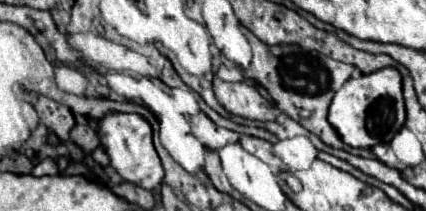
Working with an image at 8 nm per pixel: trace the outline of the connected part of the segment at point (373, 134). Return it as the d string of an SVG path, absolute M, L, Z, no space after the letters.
M381 68L361 78L349 78L333 96L329 106L329 124L337 130L341 140L353 148L373 148L379 142L387 142L393 120L385 118L381 110L401 110L401 126L405 122L405 102L401 94L401 74L395 68Z

